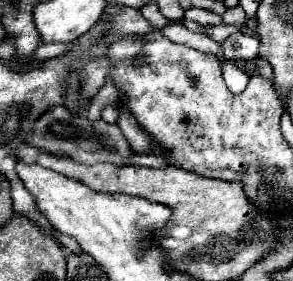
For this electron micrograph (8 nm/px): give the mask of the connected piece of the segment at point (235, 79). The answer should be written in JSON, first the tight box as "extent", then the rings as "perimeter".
{"extent":[221,60,249,92],"perimeter":[[[227,60],[225,64],[221,64],[221,68],[223,68],[223,78],[225,78],[225,84],[227,84],[227,88],[231,90],[231,92],[243,92],[245,88],[247,88],[247,82],[249,82],[249,76],[243,72],[243,70],[239,70],[235,64],[233,64],[233,60]]]}

